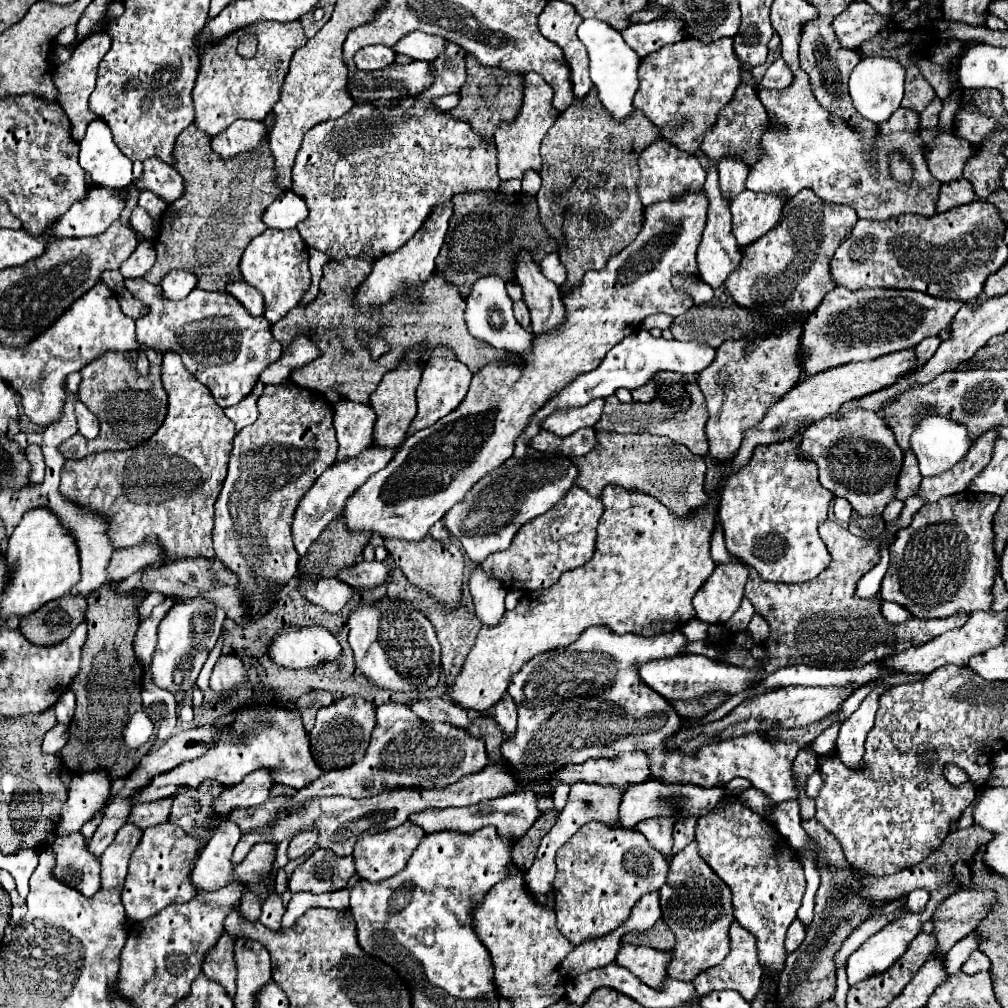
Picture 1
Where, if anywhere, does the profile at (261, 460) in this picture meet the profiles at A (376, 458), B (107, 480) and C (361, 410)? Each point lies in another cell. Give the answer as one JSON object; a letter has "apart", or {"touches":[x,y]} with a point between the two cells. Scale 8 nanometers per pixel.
{"A":{"touches":[296,507]},"B":{"touches":[219,494]},"C":{"touches":[335,433]}}

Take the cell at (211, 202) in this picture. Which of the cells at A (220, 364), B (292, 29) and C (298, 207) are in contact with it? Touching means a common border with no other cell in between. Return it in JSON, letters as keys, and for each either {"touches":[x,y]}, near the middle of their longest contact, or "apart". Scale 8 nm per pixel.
{"A":{"touches":[211,290]},"B":{"touches":[201,131]},"C":{"touches":[268,207]}}

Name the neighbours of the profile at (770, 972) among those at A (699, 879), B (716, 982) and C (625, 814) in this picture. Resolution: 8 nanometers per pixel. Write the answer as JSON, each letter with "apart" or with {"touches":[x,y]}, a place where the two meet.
{"A":{"touches":[718,876]},"B":{"touches":[756,950]},"C":{"touches":[711,810]}}

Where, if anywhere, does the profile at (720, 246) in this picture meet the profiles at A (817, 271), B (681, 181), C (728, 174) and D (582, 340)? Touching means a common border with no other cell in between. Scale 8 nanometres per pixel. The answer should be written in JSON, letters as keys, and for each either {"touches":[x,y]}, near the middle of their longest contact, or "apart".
{"A":{"touches":[737,268]},"B":{"touches":[704,177]},"C":{"touches":[719,186]},"D":{"touches":[704,228]}}

